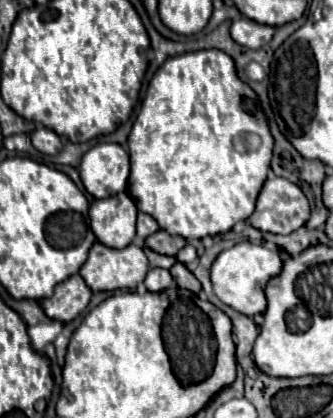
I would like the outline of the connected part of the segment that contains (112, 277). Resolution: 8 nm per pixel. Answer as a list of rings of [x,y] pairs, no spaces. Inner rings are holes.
[[[95,242],[79,274],[93,292],[133,292],[145,280],[147,270],[149,264],[143,248],[129,244],[127,248],[113,250]]]

